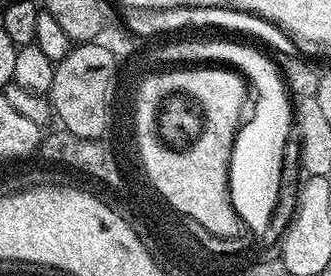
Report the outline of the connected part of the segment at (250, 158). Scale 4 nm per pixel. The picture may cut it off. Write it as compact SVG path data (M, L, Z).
M220 40L217 44L192 44L190 51L194 54L211 54L221 56L228 60L236 60L252 80L256 80L256 92L252 101L252 114L249 119L240 125L236 140L232 143L232 157L228 163L228 193L232 195L232 205L240 216L240 223L245 229L252 232L264 232L272 224L272 215L276 212L276 203L280 200L280 171L284 168L284 147L288 144L288 135L294 132L294 104L290 99L290 93L284 86L284 80L280 77L280 71L276 69L276 63L271 55L259 52L248 44L227 44Z

